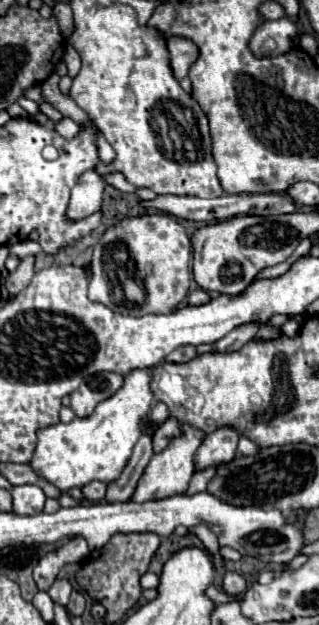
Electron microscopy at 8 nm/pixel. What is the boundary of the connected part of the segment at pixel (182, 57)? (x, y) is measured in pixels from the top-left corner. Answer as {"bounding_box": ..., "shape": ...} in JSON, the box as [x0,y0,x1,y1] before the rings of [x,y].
{"bounding_box":[168,36,198,80],"shape":[[[170,36],[168,40],[168,50],[172,54],[172,70],[174,70],[174,76],[178,80],[186,78],[188,76],[188,70],[190,66],[196,62],[198,58],[198,46],[188,40],[188,38],[182,38],[182,36]]]}

